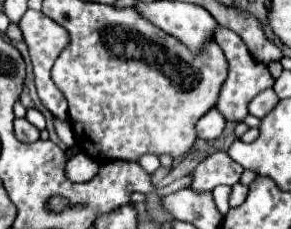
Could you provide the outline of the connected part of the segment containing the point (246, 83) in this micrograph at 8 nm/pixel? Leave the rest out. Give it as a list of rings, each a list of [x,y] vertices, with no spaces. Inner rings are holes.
[[[218,25],[218,27],[214,29],[214,39],[216,39],[216,43],[220,45],[220,49],[224,51],[226,59],[228,59],[228,77],[226,77],[222,89],[220,89],[216,109],[224,115],[226,121],[238,123],[238,121],[244,121],[244,117],[248,115],[248,103],[250,103],[258,93],[262,93],[264,89],[272,87],[274,79],[270,77],[266,65],[258,65],[258,63],[250,57],[250,51],[246,49],[244,41],[242,41],[234,31],[230,31],[230,29]]]

